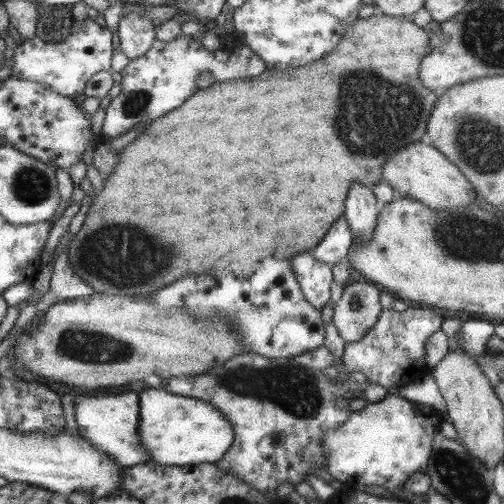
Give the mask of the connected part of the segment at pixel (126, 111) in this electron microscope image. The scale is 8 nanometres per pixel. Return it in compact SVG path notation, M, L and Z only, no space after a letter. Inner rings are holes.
M183 34L170 42L154 40L145 54L128 60L121 71L121 90L106 109L101 138L117 138L133 130L139 122L151 122L182 106L198 90L195 79L201 71L209 71L213 83L223 83L257 76L264 69L263 61L245 46L237 53L228 53L222 47L207 52L194 38Z

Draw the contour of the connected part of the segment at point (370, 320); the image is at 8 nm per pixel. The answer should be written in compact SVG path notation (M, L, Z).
M355 281L342 290L342 295L333 304L332 322L345 343L359 340L375 323L381 312L379 303L381 288L373 282Z

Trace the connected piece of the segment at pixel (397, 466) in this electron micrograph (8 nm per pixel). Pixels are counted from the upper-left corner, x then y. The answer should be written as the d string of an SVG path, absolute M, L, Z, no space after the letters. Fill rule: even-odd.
M385 394L375 403L351 413L345 422L331 431L323 431L323 454L332 479L347 487L377 486L396 498L413 472L427 472L426 457L433 436L439 433L440 414L426 405Z

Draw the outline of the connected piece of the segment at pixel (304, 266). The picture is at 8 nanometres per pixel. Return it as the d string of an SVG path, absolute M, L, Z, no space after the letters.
M309 252L291 258L291 264L302 296L321 311L323 304L329 300L333 270L329 270L326 263L314 260Z

